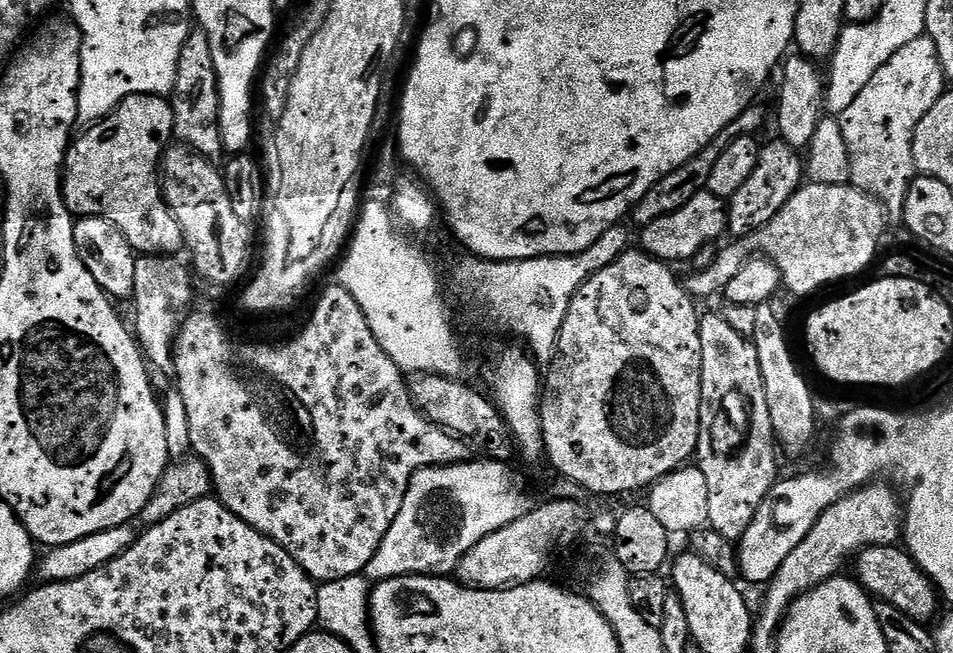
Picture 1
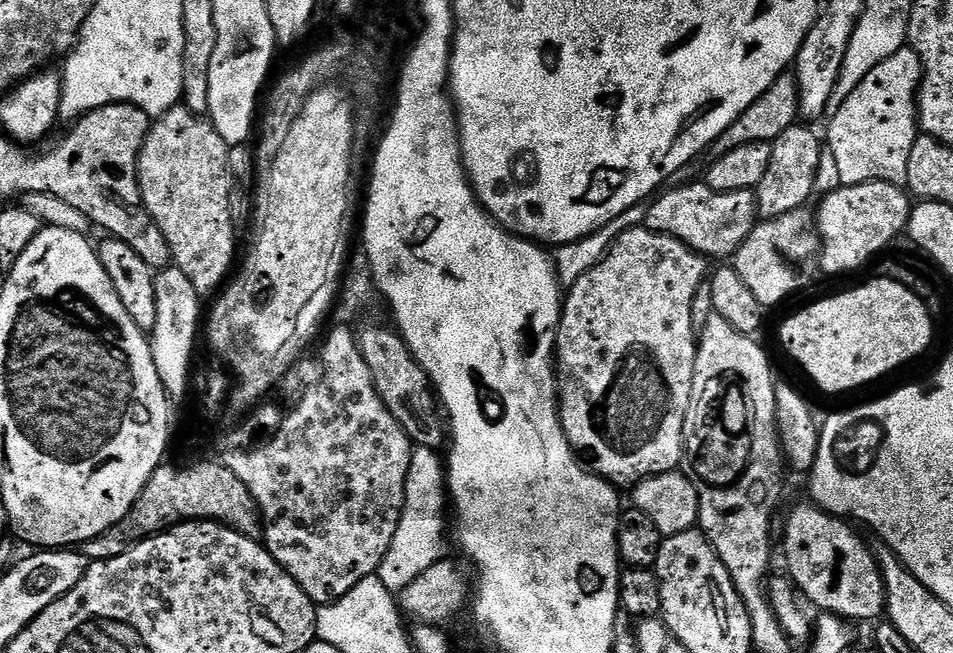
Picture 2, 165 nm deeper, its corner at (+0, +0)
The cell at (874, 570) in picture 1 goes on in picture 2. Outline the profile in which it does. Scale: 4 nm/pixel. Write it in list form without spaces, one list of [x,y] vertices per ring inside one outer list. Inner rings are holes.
[[[811,502],[798,505],[784,524],[786,572],[821,613],[843,616],[849,622],[876,622],[886,612],[880,563],[873,549],[864,545],[863,538],[851,526]]]

